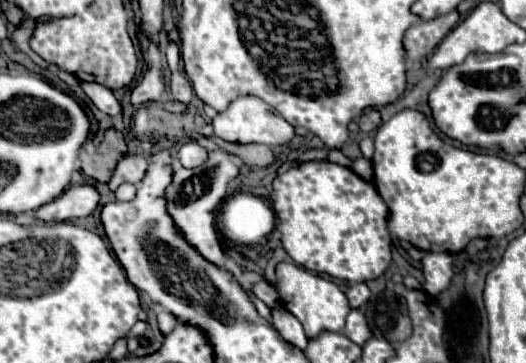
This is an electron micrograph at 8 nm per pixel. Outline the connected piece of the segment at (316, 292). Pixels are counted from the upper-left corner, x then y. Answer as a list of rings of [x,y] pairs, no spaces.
[[[279,263],[275,289],[279,293],[283,307],[301,321],[307,339],[317,339],[323,331],[333,331],[333,333],[343,331],[345,317],[349,315],[351,307],[347,303],[345,293],[333,281],[327,281],[327,279],[323,279],[311,271],[305,271],[297,265]]]

